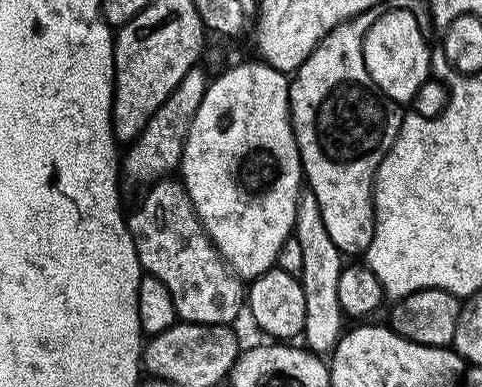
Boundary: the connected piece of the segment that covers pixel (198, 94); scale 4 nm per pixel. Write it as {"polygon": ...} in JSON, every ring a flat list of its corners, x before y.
{"polygon":[[196,65,188,72,184,72,184,80,180,80,180,84,176,84,176,88,172,88,168,100,164,100,164,104,160,104,160,108,156,108,156,112,152,116,152,120,148,120,144,132,140,132,140,136,129,143,127,150,130,151,127,154,125,151,121,155,120,174,125,185,127,182,130,186,149,188,155,182,171,177,181,167,186,137,190,131,192,120,196,116,196,108,200,108,200,100,204,100,204,92,208,85,208,77,206,78,202,69,201,65]]}

